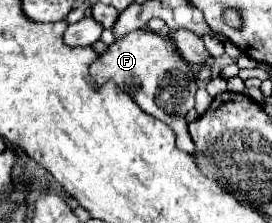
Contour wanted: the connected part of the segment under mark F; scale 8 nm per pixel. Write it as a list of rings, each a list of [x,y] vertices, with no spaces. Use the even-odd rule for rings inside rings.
[[[136,29],[124,39],[114,41],[98,57],[98,61],[92,63],[90,71],[98,83],[114,79],[118,87],[122,87],[126,93],[132,95],[132,99],[136,99],[142,111],[148,111],[156,119],[168,123],[178,139],[176,144],[179,149],[190,155],[196,151],[196,145],[188,133],[186,113],[194,107],[198,77],[194,75],[192,67],[182,59],[170,37],[162,37],[160,33],[150,29]]]

